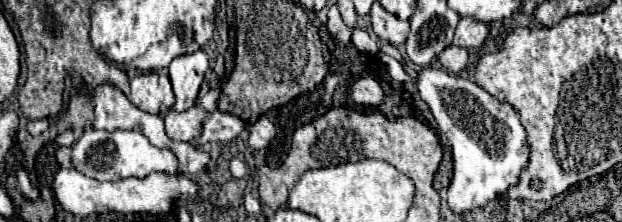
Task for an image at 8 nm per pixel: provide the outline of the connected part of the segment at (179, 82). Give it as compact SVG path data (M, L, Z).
M195 51L191 55L181 55L169 65L169 79L173 83L175 93L175 111L187 111L195 105L199 85L203 83L203 75L209 67L209 59L203 51Z

